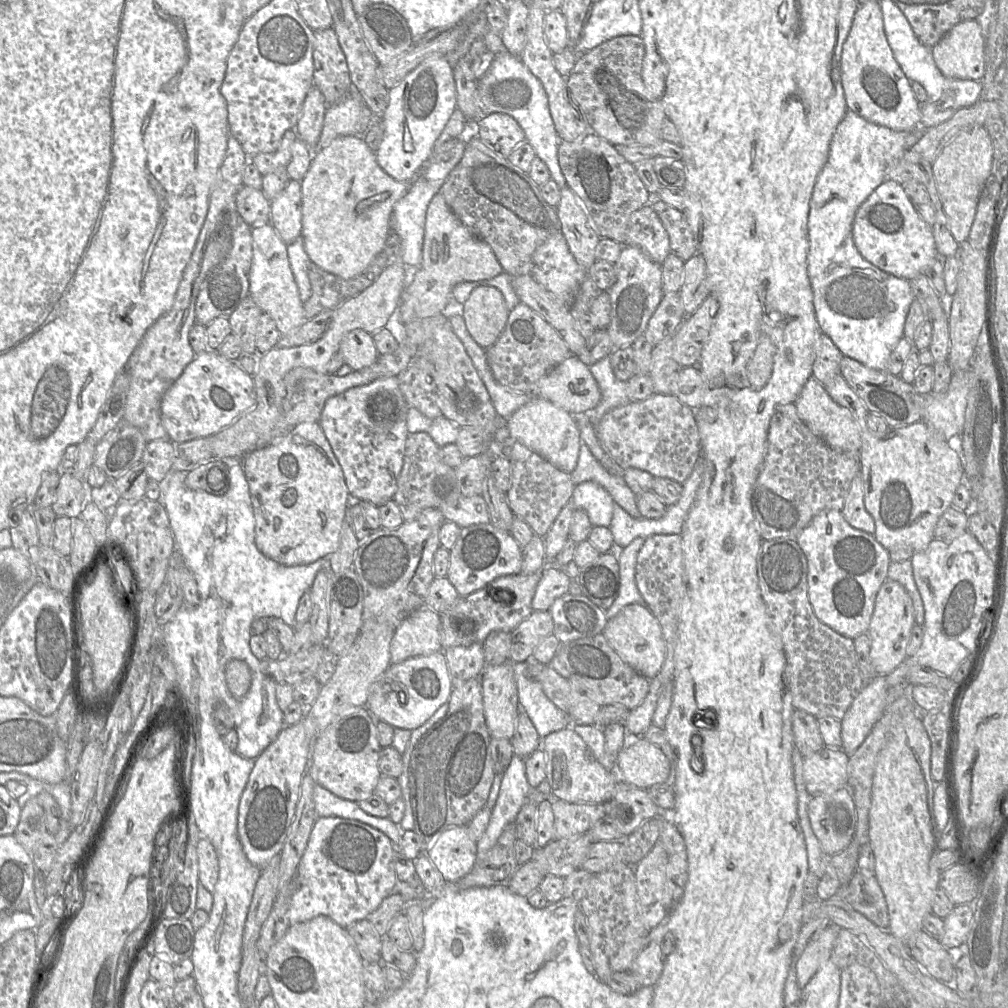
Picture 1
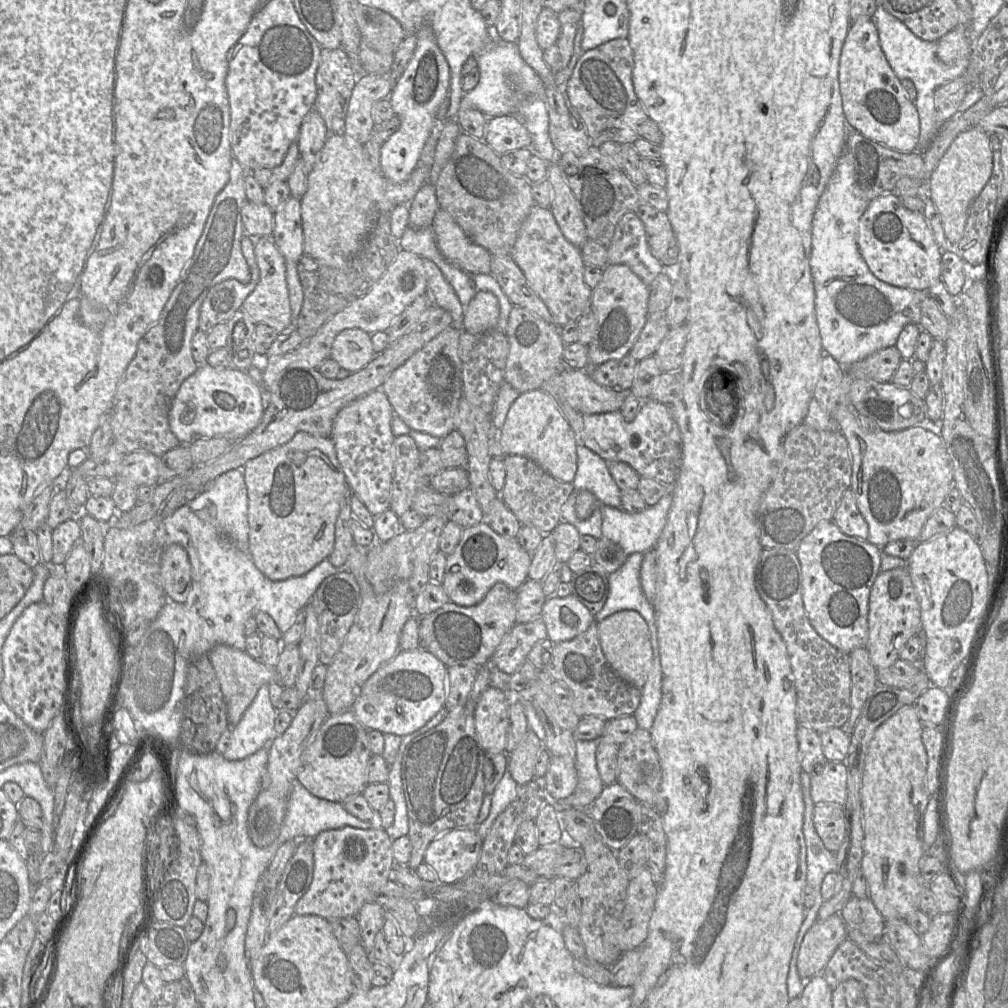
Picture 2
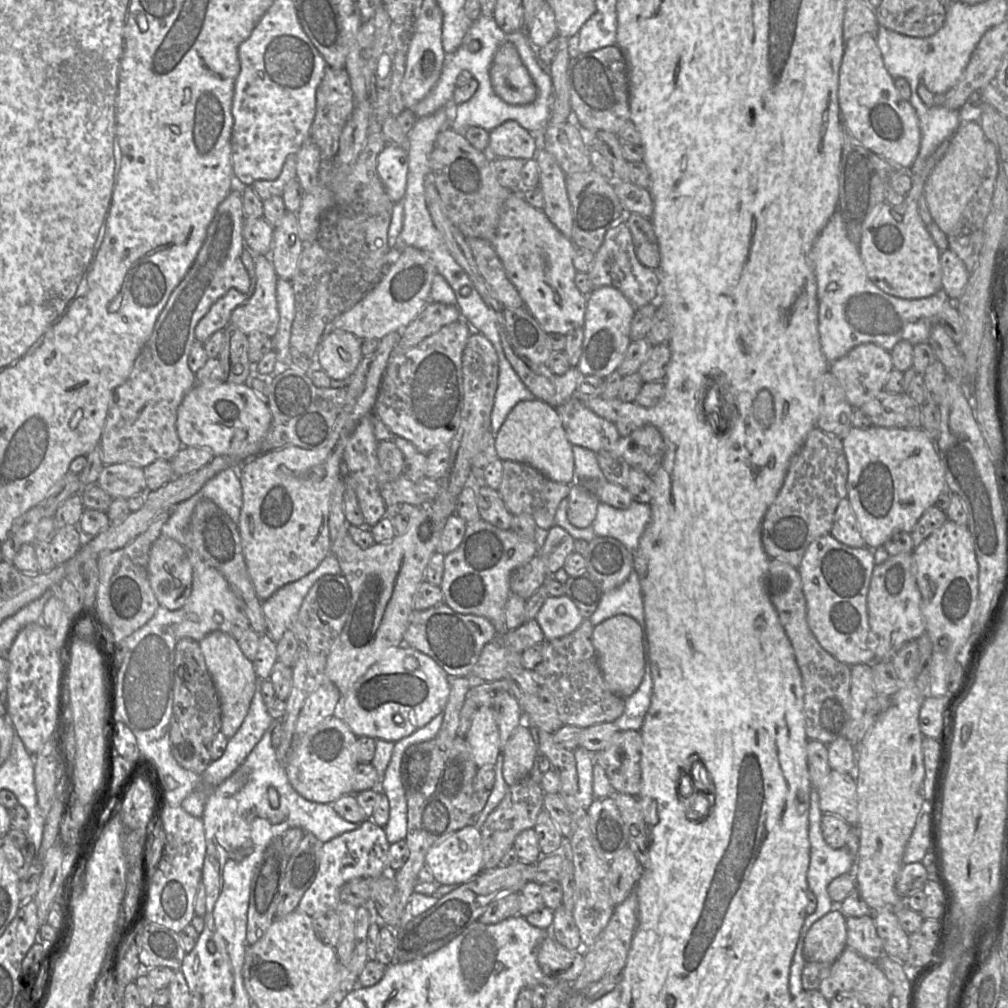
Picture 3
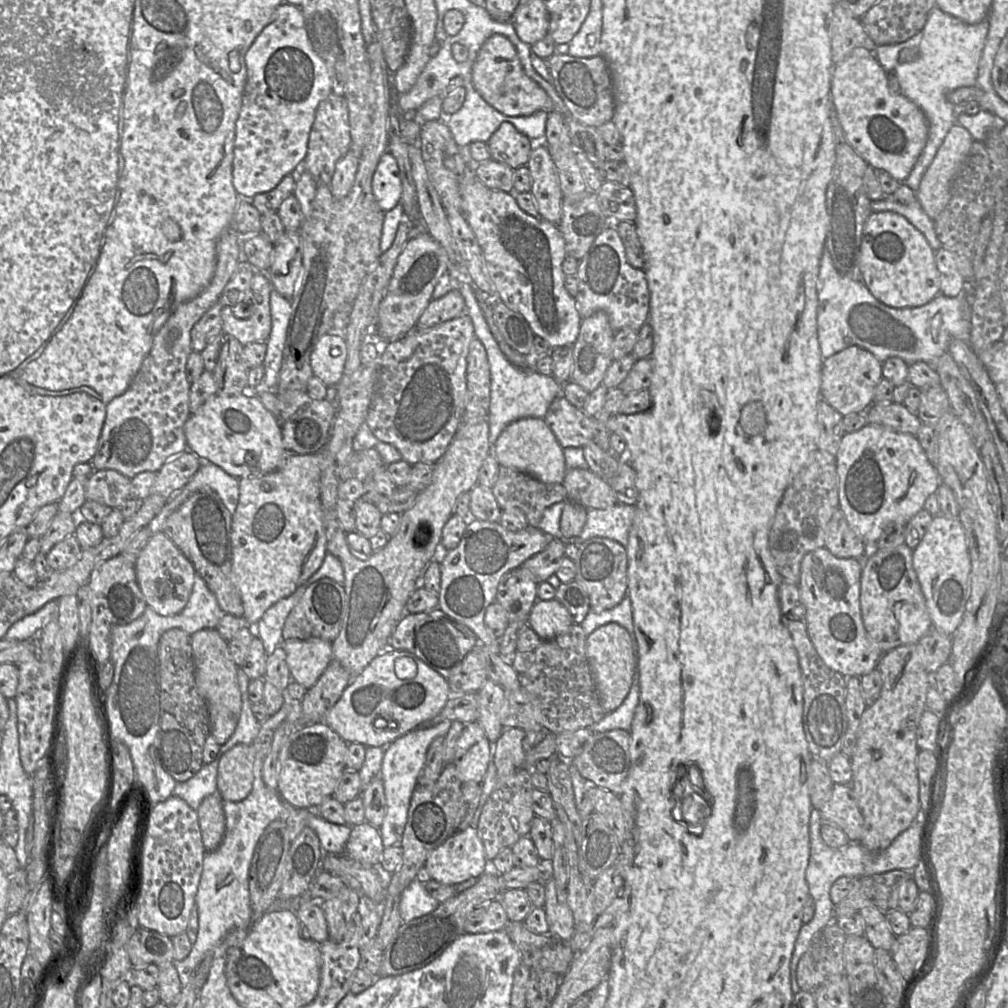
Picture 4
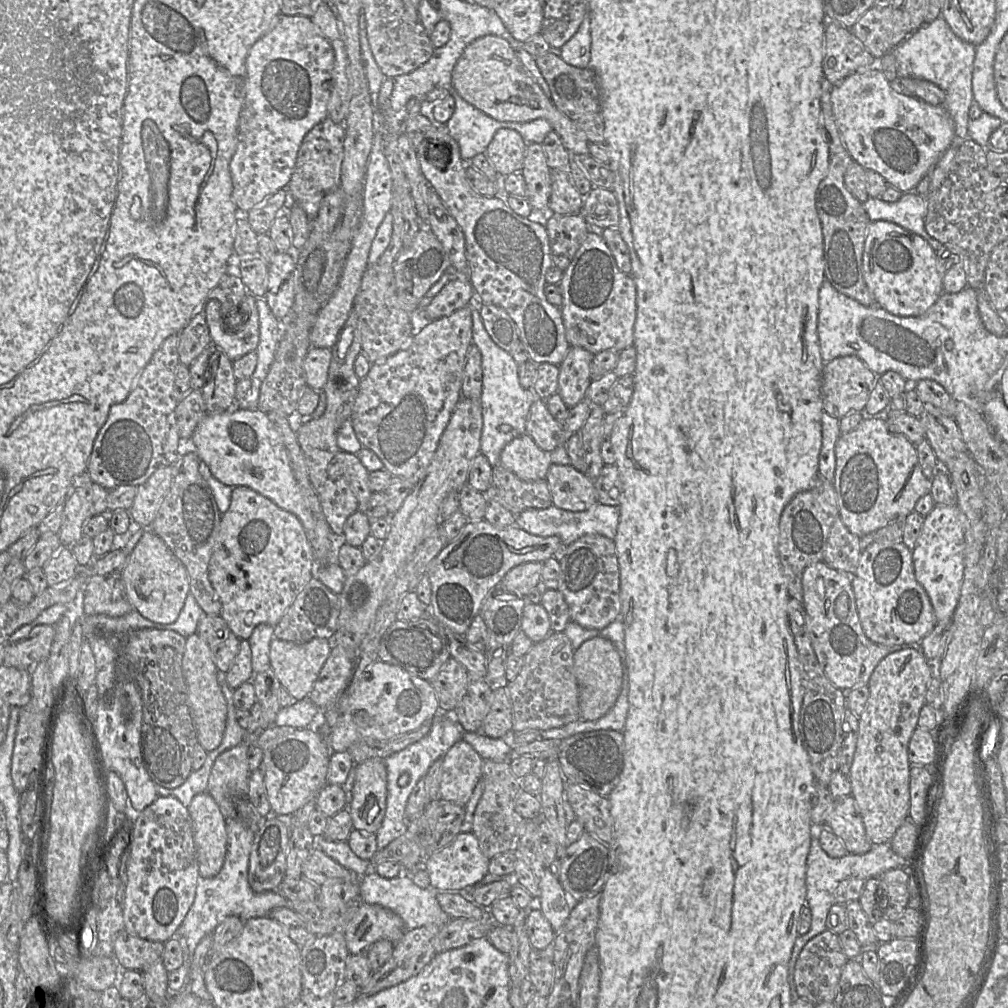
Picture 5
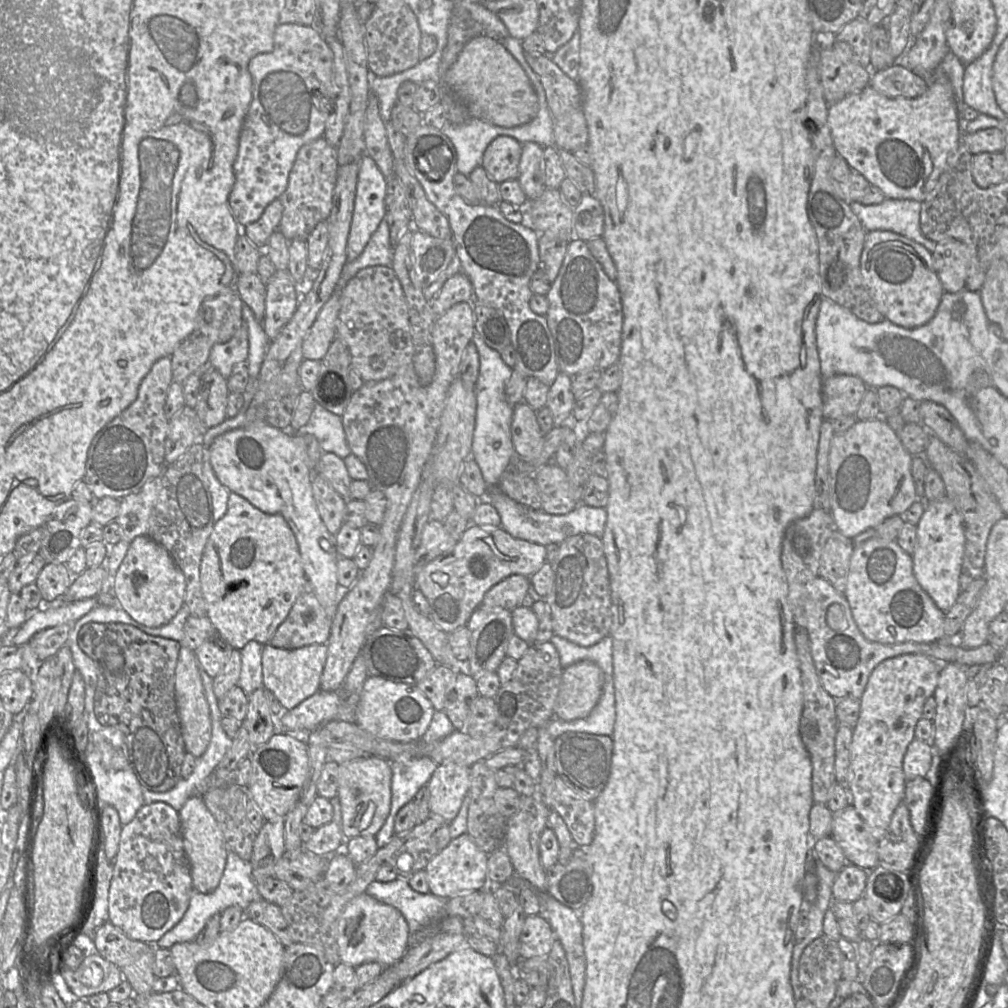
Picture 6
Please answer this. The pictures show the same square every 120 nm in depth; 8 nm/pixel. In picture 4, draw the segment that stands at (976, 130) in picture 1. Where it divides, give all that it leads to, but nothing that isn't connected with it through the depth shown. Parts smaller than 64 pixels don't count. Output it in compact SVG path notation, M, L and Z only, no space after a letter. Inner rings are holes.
M955 123L949 130L931 165L926 170L916 197L924 212L935 220L945 209L951 198L951 186L969 154L974 139L967 129Z

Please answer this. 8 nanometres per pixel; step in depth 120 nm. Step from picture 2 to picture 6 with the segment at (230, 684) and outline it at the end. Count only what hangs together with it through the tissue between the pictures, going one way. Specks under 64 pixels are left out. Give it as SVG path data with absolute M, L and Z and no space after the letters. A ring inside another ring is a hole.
M181 647L175 670L175 699L181 722L186 752L196 758L207 749L211 740L212 724L208 702L200 675L200 664L193 650Z

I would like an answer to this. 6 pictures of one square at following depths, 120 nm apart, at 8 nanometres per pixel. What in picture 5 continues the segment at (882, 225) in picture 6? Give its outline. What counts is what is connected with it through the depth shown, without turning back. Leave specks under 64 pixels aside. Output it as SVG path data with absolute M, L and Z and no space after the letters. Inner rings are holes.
M915 191L903 193L896 202L885 202L879 197L869 198L863 207L871 222L892 222L925 239L935 252L942 246L925 230L926 198Z

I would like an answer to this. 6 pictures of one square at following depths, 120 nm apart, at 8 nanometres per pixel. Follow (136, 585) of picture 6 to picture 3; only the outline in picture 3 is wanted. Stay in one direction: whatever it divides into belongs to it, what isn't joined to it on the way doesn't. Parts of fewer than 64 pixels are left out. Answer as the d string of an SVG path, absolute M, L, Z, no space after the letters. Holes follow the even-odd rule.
M160 536L151 545L148 579L160 604L168 610L180 609L192 591L193 568L183 545Z

